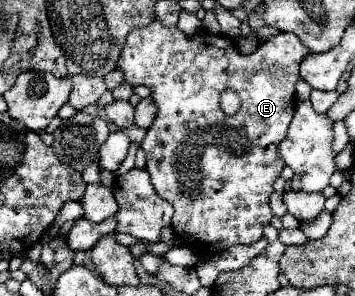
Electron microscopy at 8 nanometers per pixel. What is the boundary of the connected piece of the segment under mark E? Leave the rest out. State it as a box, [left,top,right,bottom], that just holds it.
[116,19,310,255]

